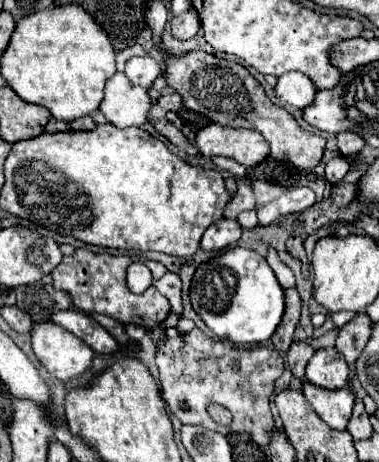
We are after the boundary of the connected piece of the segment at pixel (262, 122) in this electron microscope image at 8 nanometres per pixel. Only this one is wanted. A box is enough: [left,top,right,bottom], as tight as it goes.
[165,50,325,170]

